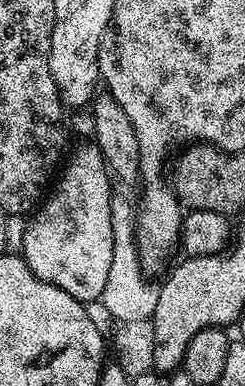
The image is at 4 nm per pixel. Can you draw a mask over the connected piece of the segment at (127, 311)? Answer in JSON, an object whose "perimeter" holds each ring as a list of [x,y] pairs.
{"perimeter":[[[114,193],[110,201],[111,229],[114,234],[114,254],[111,257],[109,276],[100,300],[110,311],[113,320],[121,324],[130,321],[151,320],[158,303],[159,286],[146,281],[144,266],[136,245],[135,208],[120,193]]]}

